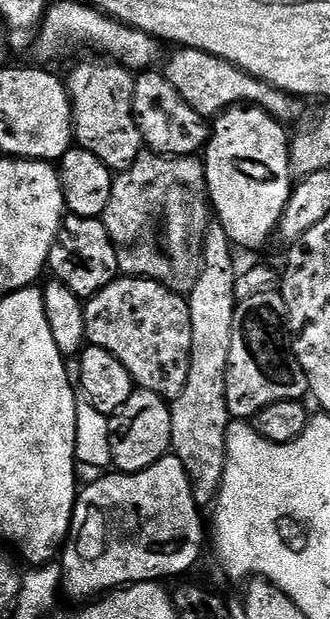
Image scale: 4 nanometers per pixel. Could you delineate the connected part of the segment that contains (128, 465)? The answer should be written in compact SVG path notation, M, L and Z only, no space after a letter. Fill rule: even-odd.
M149 390L132 392L129 402L109 417L109 450L112 465L121 474L144 472L171 452L173 418L171 404ZM119 467L119 468L118 468Z

